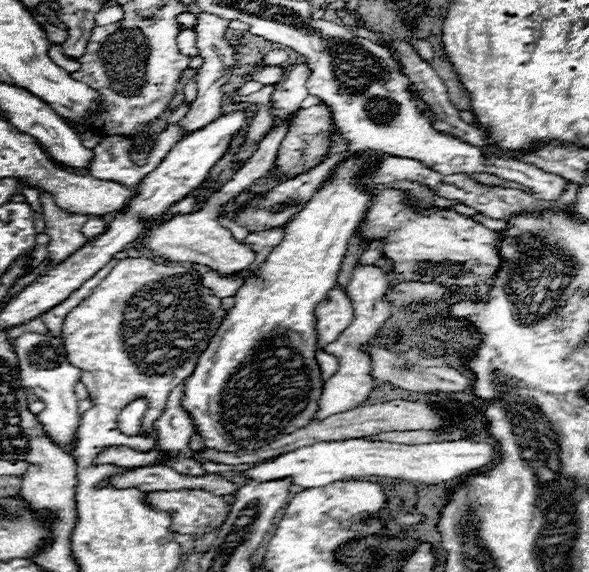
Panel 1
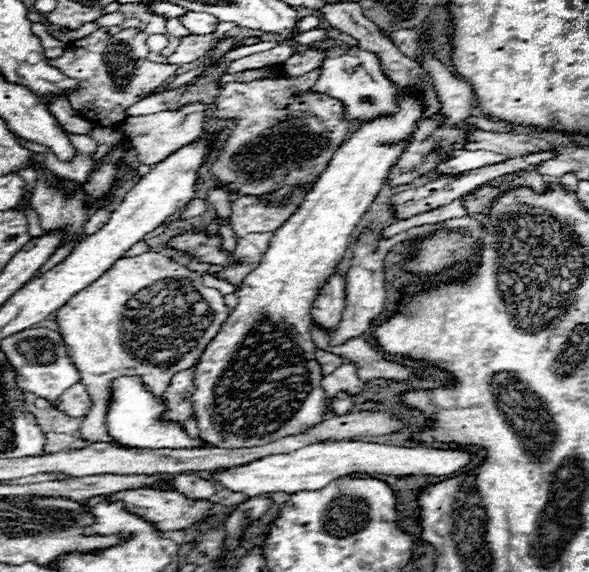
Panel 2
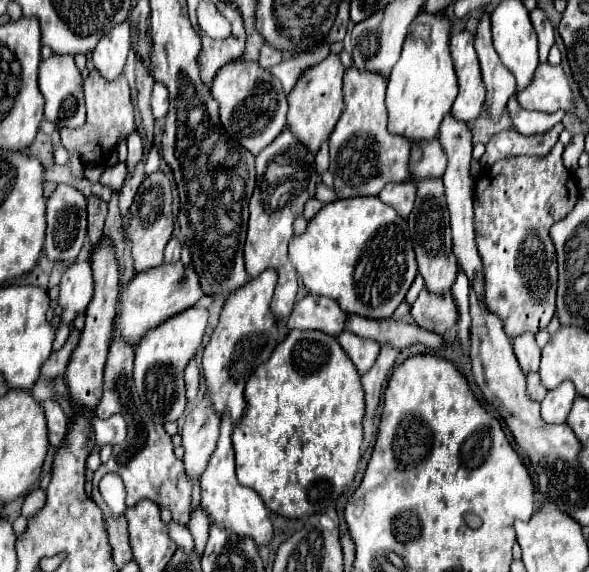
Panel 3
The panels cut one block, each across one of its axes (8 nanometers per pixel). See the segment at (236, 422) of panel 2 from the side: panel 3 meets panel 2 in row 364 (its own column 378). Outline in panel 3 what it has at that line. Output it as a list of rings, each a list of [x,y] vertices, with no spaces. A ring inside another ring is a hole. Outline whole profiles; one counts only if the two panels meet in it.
[[[378,196],[338,198],[324,204],[300,236],[292,236],[290,260],[308,292],[332,296],[348,314],[390,318],[416,276],[406,220]]]

